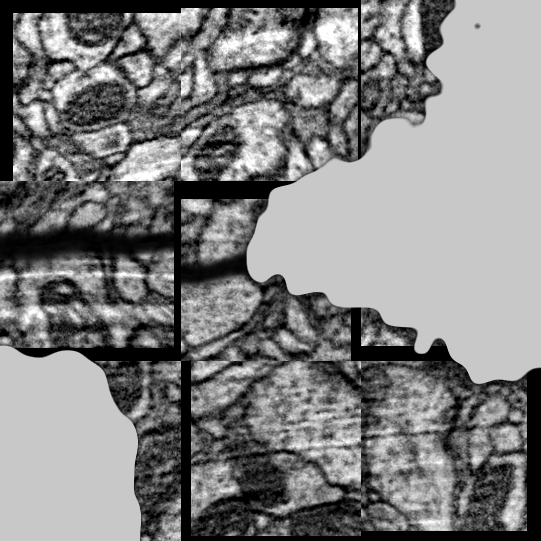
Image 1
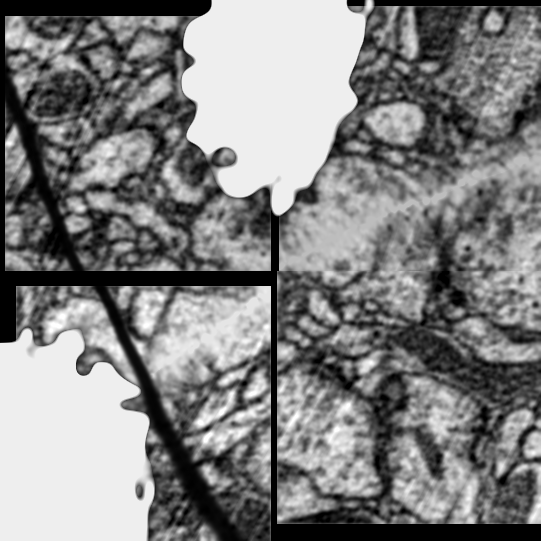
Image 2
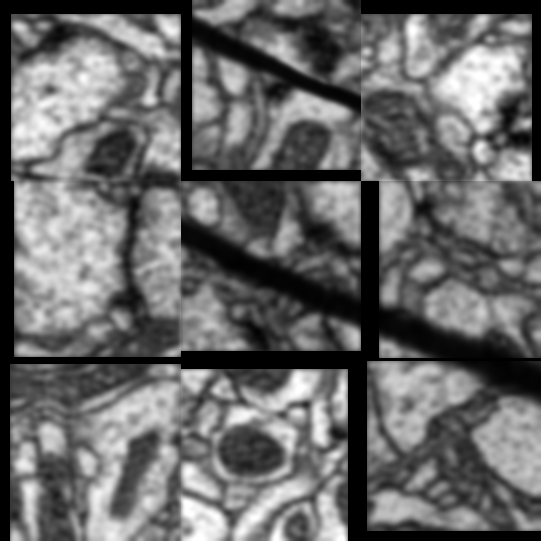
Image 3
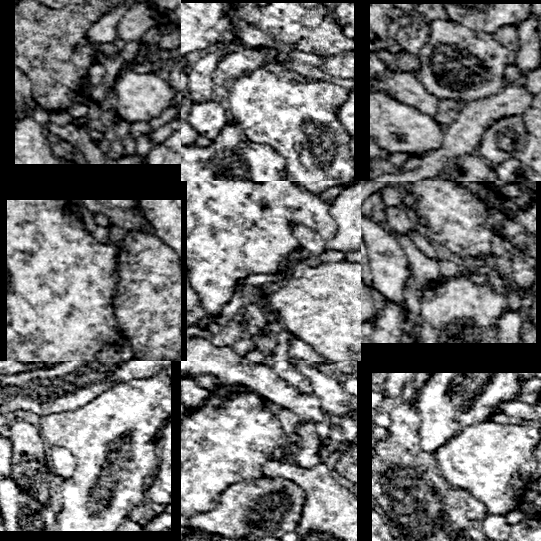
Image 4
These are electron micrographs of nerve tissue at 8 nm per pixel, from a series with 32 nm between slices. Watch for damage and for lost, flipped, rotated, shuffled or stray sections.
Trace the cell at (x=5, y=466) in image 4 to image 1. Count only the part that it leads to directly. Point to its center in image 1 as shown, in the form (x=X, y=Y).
(x=505, y=437)

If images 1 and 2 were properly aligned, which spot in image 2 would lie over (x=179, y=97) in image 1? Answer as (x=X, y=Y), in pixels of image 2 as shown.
(x=144, y=91)

